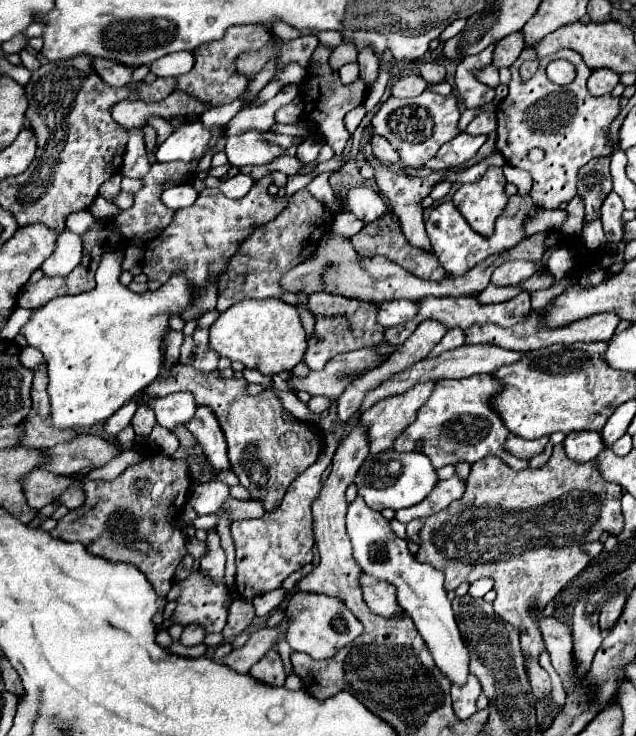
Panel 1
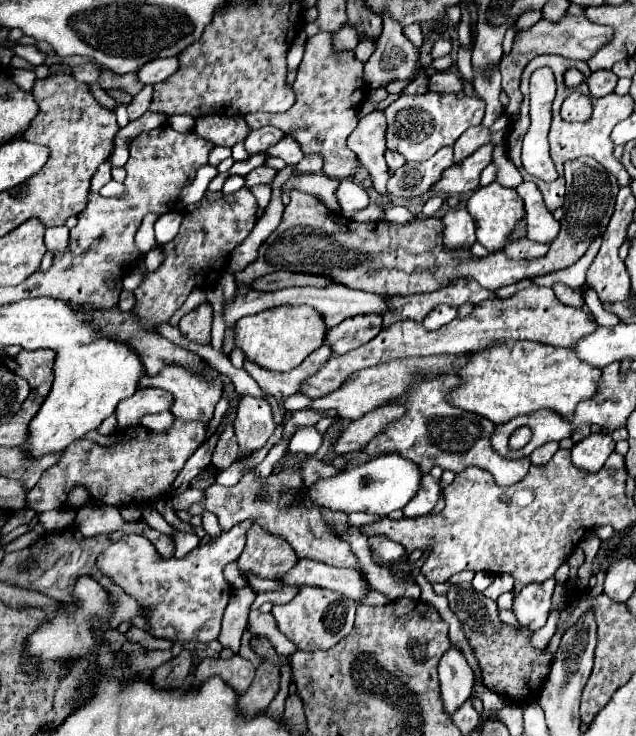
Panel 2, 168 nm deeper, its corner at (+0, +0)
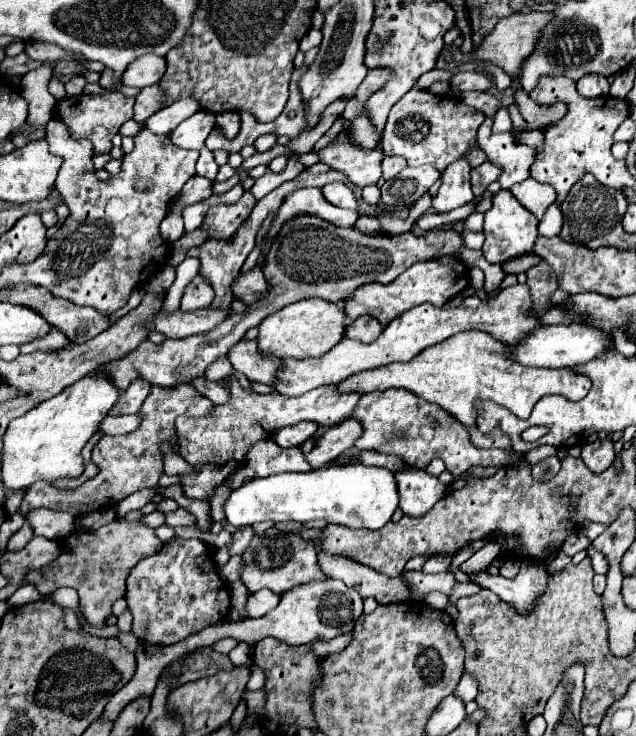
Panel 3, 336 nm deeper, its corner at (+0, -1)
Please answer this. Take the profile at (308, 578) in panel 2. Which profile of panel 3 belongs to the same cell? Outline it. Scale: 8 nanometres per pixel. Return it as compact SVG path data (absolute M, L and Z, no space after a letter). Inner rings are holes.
M267 529L261 535L255 535L249 543L249 547L243 553L243 569L241 569L241 581L245 583L249 593L255 593L259 589L271 589L273 593L281 595L287 589L309 583L309 581L319 581L327 579L317 563L317 551L315 543L299 537L297 533L291 531L281 531L281 529ZM269 541L279 541L275 547L269 551Z

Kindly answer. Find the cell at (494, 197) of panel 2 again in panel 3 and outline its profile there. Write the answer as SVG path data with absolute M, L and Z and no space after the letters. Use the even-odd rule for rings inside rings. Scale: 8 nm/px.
M501 189L497 195L493 195L493 207L485 213L485 243L483 243L483 255L489 263L503 263L513 257L521 257L525 253L533 253L535 239L539 237L537 233L537 217L529 213L513 195L511 191Z

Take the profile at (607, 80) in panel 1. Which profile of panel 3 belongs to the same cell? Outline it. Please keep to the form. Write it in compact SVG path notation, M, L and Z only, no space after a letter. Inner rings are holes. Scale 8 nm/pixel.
M587 75L577 81L577 93L581 97L603 97L609 95L609 83L605 77Z

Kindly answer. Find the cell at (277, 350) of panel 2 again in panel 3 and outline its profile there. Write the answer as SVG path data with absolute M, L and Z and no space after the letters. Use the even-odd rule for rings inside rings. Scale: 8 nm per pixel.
M307 297L299 299L281 311L273 313L271 317L263 319L259 325L259 351L261 353L273 353L279 359L295 357L295 359L307 359L307 357L319 357L327 351L331 351L345 333L345 311L339 303L323 301L319 297Z

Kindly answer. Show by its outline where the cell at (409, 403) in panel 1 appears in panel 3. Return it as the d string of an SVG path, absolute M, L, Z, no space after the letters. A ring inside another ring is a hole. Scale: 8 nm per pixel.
M347 419L339 425L329 427L321 437L317 437L311 453L305 455L307 463L311 465L311 469L325 467L333 457L351 449L355 441L361 437L361 433L363 433L363 427L359 425L359 421L353 421L353 419Z

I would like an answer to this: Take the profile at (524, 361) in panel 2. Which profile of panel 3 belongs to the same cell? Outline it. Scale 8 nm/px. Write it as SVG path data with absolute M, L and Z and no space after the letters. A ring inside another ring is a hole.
M459 333L455 337L449 337L447 341L439 345L431 345L429 349L423 349L417 357L413 357L407 363L391 363L387 367L379 367L375 371L363 371L357 373L337 385L339 393L371 393L371 391L385 391L385 389L407 389L415 393L417 397L437 403L445 411L457 417L471 432L470 440L478 448L499 448L508 453L513 453L510 440L505 434L492 434L484 436L478 434L475 424L475 399L489 399L489 401L501 401L503 393L503 407L507 407L512 413L521 419L527 419L532 412L535 403L549 393L561 393L567 399L583 399L587 391L591 389L591 381L583 375L575 375L571 369L527 369L523 365L515 365L515 361L507 361L503 357L503 345L501 341L495 341L493 337L487 337L487 333Z

